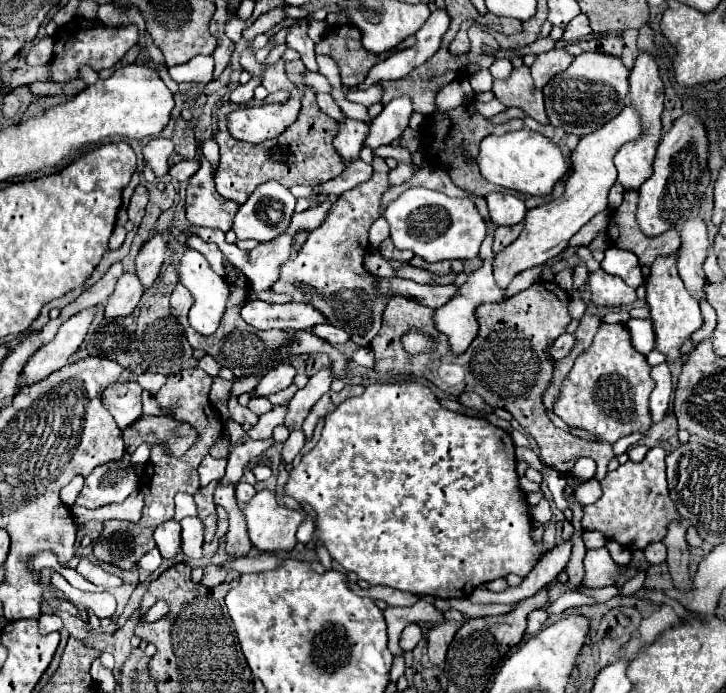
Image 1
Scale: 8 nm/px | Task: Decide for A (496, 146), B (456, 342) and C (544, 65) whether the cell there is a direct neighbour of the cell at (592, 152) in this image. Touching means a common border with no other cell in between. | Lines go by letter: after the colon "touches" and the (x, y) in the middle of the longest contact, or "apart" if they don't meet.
A: touches (570, 167)
B: touches (494, 276)
C: apart

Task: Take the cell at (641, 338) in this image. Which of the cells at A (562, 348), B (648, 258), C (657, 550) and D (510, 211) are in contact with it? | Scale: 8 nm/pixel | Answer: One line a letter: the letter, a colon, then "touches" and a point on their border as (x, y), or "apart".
A: apart
B: apart
C: apart
D: apart

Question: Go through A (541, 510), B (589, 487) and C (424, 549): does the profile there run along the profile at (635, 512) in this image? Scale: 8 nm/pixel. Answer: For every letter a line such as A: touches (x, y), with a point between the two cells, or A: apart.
A: apart
B: touches (598, 498)
C: apart

